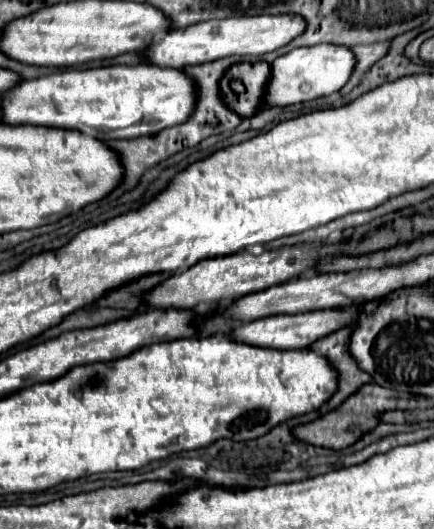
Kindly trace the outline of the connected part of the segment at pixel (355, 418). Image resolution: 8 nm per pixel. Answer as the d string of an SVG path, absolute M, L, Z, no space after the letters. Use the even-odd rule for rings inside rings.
M371 383L371 385L363 385L337 411L331 411L331 413L319 417L313 423L299 425L293 433L295 433L295 437L299 437L305 443L327 447L327 449L335 449L335 451L343 451L343 449L351 447L355 441L359 441L363 433L371 431L379 423L379 413L391 411L391 409L397 409L397 397L395 397L395 393L389 391L389 389L383 389L383 387L375 385L375 383Z

